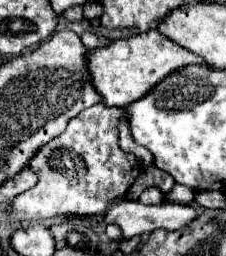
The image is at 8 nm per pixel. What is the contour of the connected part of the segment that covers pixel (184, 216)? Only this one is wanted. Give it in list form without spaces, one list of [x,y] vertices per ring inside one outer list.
[[[120,201],[106,209],[104,221],[122,229],[124,239],[152,233],[156,229],[182,229],[192,223],[196,211],[188,205],[164,201],[162,205],[142,205],[140,201]]]

